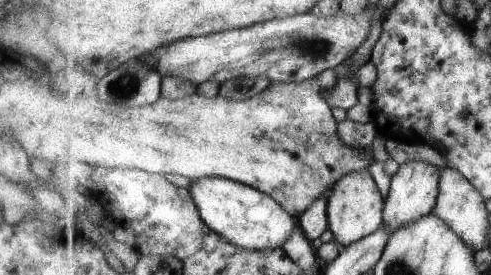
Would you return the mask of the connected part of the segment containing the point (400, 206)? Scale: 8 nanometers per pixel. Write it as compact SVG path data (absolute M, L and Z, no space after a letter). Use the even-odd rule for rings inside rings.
M410 160L401 165L398 173L393 177L391 194L385 209L385 224L389 232L393 234L404 226L430 215L437 208L441 195L441 169L430 162L418 160Z

